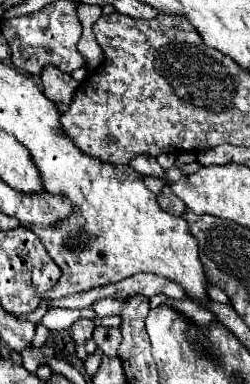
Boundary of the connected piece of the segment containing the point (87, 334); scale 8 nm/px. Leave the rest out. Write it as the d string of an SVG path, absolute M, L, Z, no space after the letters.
M78 322L70 328L72 330L72 336L74 336L74 350L76 350L76 356L80 360L86 360L86 350L84 350L84 342L92 338L92 330L94 328L78 328Z

